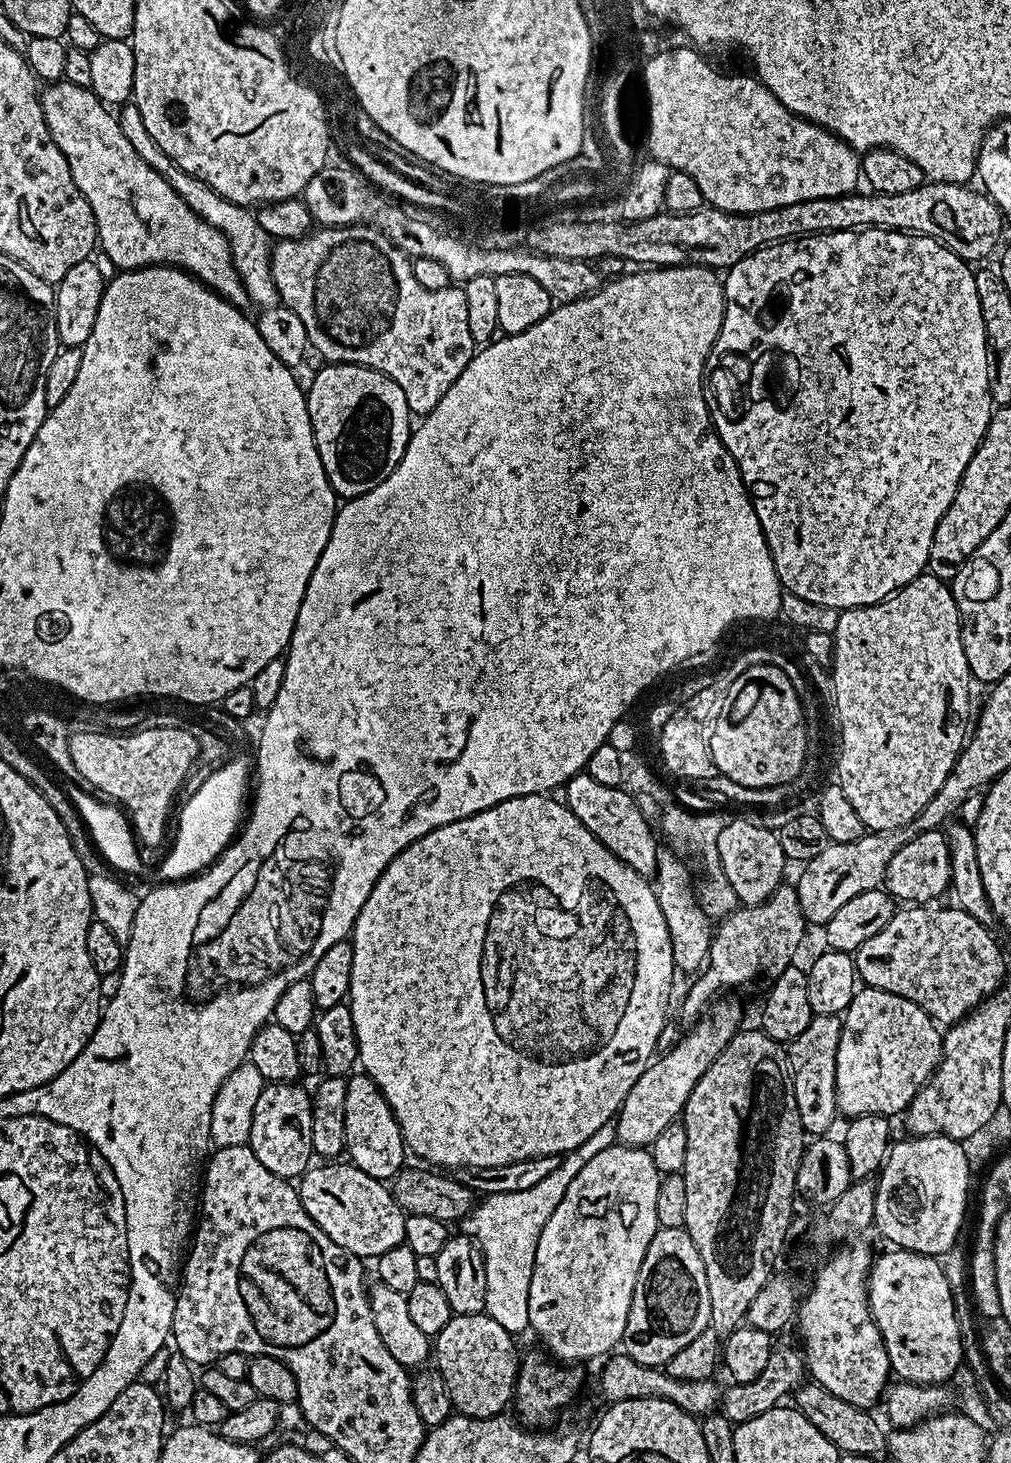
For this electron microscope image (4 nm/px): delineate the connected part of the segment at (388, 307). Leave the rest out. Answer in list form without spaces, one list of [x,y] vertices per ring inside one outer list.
[[[351,224],[341,228],[317,227],[297,240],[277,240],[272,245],[272,277],[280,295],[279,303],[288,308],[306,326],[311,351],[325,356],[333,364],[357,364],[386,374],[406,394],[408,411],[413,417],[427,416],[442,394],[458,382],[458,374],[466,370],[477,351],[466,315],[463,287],[426,290],[414,278],[412,260],[390,238],[367,224]]]

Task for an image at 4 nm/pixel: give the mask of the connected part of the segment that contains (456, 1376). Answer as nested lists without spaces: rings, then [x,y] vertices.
[[[484,1312],[466,1314],[465,1316],[453,1315],[446,1326],[434,1338],[434,1364],[442,1374],[442,1382],[446,1382],[446,1390],[452,1399],[452,1407],[459,1415],[473,1416],[474,1418],[490,1418],[499,1416],[504,1408],[513,1403],[516,1390],[516,1373],[520,1371],[521,1353],[516,1353],[516,1344],[513,1333],[502,1330],[494,1318]]]

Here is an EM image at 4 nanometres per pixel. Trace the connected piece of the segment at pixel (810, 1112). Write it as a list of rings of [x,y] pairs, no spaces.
[[[813,1016],[810,1026],[802,1030],[787,1049],[794,1098],[798,1102],[800,1121],[805,1133],[824,1134],[838,1116],[836,1109],[836,1059],[838,1038],[842,1034],[840,1016]]]

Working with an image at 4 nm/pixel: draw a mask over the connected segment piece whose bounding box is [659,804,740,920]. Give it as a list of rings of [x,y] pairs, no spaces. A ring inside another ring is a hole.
[[[676,804],[670,805],[660,816],[659,831],[662,836],[664,831],[669,844],[667,847],[685,861],[700,860],[700,868],[704,873],[701,874],[700,880],[698,876],[697,900],[703,911],[714,920],[724,919],[740,904],[730,882],[726,882],[726,874],[722,870],[722,862],[718,854],[718,834],[722,834],[724,823],[721,817],[716,817],[712,812],[687,812]]]

